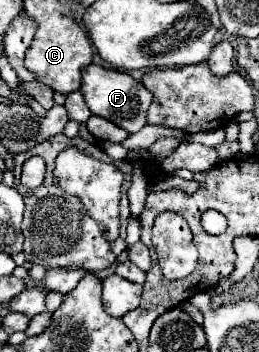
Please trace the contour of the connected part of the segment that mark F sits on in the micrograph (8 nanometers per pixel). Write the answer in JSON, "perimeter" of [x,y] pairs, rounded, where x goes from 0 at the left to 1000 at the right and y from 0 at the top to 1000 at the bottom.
{"perimeter":[[[344,182],[320,193],[313,205],[320,233],[313,233],[313,267],[328,278],[328,295],[344,301],[359,330],[390,330],[405,341],[429,341],[436,352],[483,364],[490,375],[537,375],[568,341],[568,307],[591,284],[583,261],[529,227],[514,227],[490,205],[459,205],[459,199],[413,199],[398,188],[375,182]]]}

